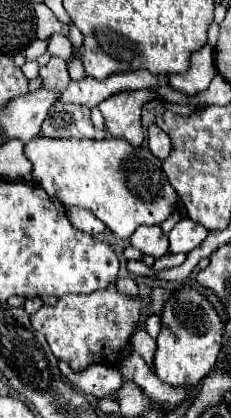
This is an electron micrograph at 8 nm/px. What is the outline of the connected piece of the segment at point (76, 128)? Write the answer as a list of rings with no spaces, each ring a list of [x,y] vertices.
[[[55,101],[43,121],[45,137],[57,139],[105,139],[103,129],[95,129],[91,123],[91,109],[81,105],[71,105],[63,101]]]

